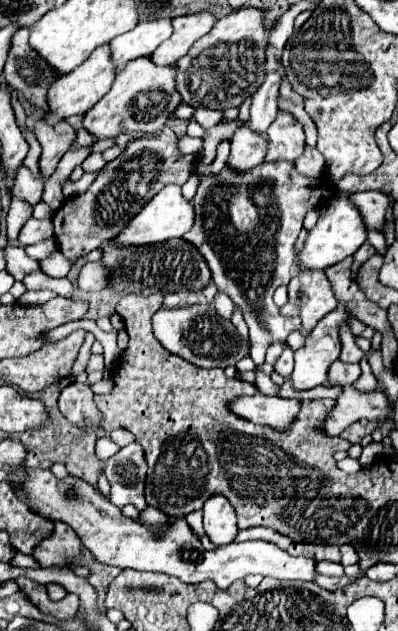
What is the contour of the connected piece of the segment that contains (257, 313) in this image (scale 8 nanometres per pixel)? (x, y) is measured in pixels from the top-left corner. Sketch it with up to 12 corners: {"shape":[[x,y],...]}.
{"shape":[[287,161],[201,177],[195,225],[249,355],[301,329],[273,303],[333,189]]}

